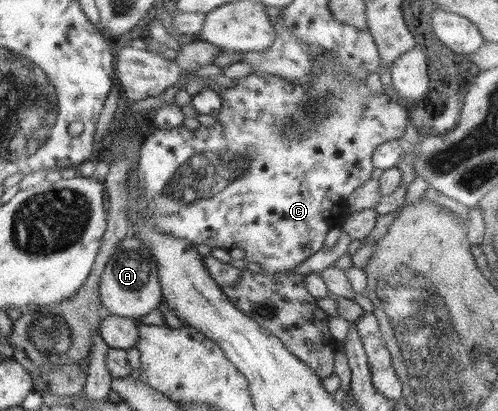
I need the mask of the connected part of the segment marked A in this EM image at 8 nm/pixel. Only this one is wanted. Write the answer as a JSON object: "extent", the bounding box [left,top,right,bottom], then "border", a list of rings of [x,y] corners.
{"extent":[99,236,162,319],"border":[[[137,236],[121,240],[117,250],[111,254],[99,281],[101,304],[113,315],[140,319],[155,310],[162,300],[162,286],[156,272],[157,262],[149,248]]]}

